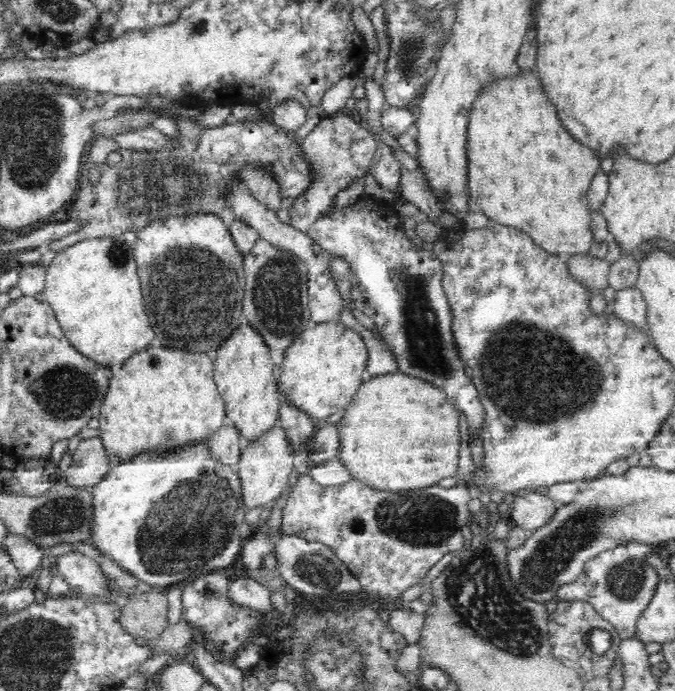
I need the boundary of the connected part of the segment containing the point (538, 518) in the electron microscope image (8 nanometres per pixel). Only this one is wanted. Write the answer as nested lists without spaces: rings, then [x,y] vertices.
[[[536,490],[527,491],[526,496],[514,498],[511,516],[516,525],[533,532],[545,525],[557,508],[547,495]]]

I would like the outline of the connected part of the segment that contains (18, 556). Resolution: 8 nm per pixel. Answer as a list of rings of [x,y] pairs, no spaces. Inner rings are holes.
[[[10,533],[6,536],[2,547],[8,549],[8,553],[12,555],[12,560],[16,563],[22,577],[28,578],[32,572],[36,572],[38,568],[42,567],[44,550],[38,543],[31,541],[30,538]]]

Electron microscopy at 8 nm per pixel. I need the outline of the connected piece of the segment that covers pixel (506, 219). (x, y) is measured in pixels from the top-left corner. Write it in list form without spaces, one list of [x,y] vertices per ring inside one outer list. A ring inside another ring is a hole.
[[[513,68],[503,77],[482,85],[473,100],[467,126],[467,190],[469,210],[482,211],[491,223],[524,229],[538,245],[551,253],[588,253],[592,244],[592,213],[588,190],[594,170],[600,168],[596,152],[578,142],[558,118],[554,102],[546,96],[542,80],[532,72]]]

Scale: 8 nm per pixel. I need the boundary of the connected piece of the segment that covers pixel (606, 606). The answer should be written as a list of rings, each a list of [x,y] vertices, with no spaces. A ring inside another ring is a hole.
[[[632,541],[594,556],[585,564],[583,573],[574,582],[559,588],[557,601],[589,602],[616,629],[621,640],[635,638],[638,619],[646,612],[658,586],[658,573],[646,559],[654,548],[652,545]]]

